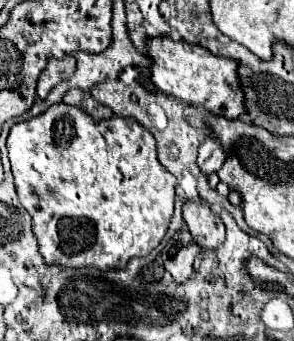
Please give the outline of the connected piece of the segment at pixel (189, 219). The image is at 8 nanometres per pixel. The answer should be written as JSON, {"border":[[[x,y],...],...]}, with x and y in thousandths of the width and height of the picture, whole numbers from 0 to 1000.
{"border":[[[636,587],[622,604],[622,639],[643,663],[650,692],[690,733],[724,733],[759,716],[765,698],[765,663],[752,639],[738,639],[697,592],[650,592]]]}

